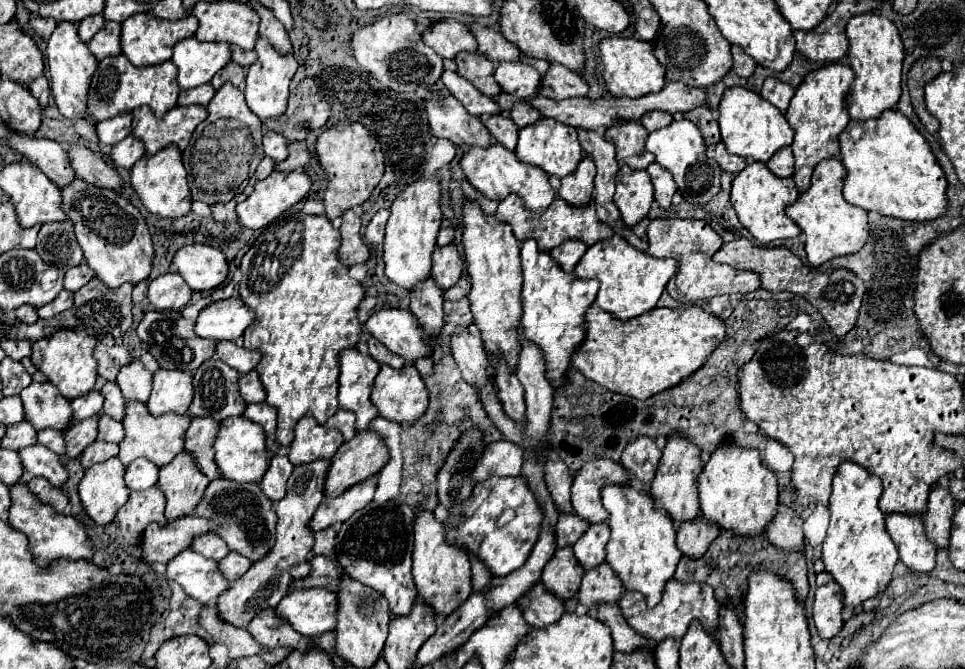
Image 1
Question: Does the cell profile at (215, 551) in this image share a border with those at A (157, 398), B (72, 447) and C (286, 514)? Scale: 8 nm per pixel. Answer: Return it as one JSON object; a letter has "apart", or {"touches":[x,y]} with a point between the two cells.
{"A":"apart","B":"apart","C":"apart"}

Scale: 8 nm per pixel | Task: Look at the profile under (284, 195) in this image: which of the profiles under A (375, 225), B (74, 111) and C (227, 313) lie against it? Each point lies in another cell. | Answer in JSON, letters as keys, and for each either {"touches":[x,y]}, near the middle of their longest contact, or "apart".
{"A":"apart","B":"apart","C":"apart"}

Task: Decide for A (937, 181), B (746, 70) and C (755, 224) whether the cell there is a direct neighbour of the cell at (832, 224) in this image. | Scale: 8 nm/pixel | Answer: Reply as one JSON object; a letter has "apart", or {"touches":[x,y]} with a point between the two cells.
{"A":{"touches":[842,188]},"B":"apart","C":{"touches":[788,215]}}

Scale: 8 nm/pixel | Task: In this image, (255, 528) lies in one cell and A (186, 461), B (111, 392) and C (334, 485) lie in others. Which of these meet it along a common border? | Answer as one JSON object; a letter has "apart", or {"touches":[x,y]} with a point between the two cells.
{"A":{"touches":[202,496]},"B":"apart","C":"apart"}

